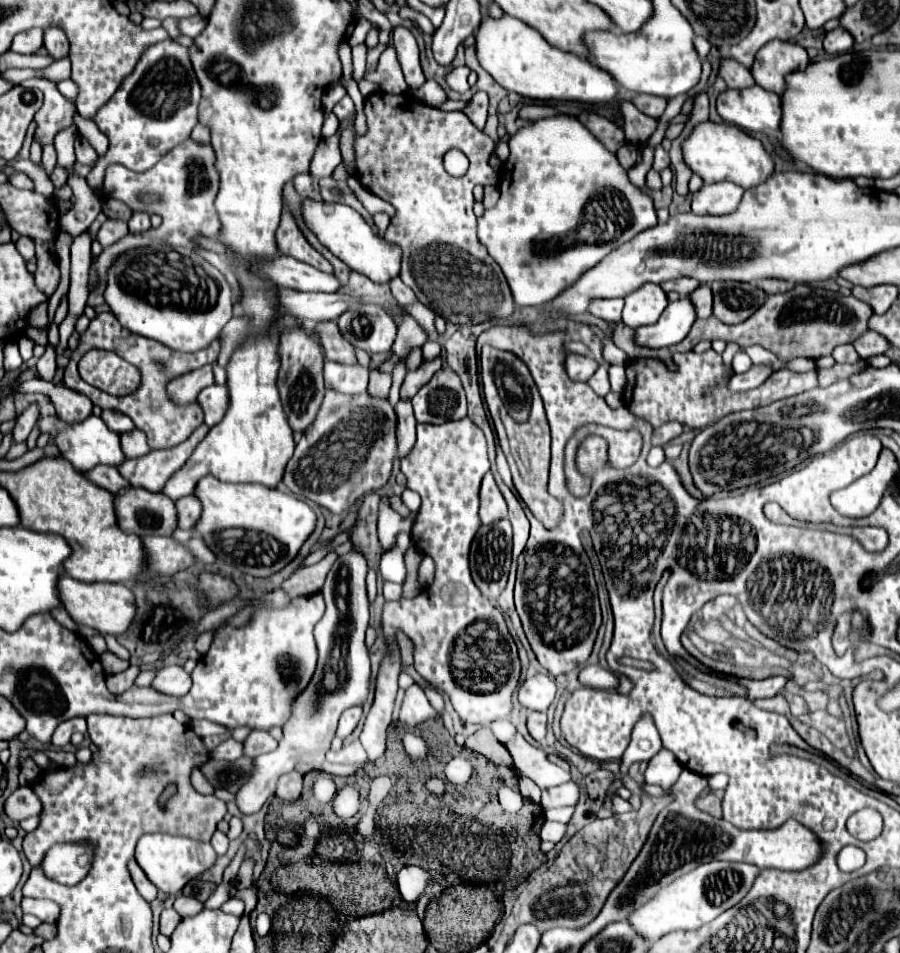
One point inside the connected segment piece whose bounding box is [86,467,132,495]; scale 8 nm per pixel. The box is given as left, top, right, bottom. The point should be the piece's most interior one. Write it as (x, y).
(107, 477)

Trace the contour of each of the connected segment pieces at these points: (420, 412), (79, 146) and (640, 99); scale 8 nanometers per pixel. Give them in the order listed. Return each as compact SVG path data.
M448 367L440 369L412 397L412 407L418 423L446 423L466 417L466 395L458 375Z
M78 135L76 137L76 163L92 165L96 159L98 159L98 153L94 151L94 147L88 143L84 135Z
M636 95L634 105L642 113L646 113L646 115L650 115L654 119L660 119L664 109L666 109L666 99L664 97L654 97L654 95Z

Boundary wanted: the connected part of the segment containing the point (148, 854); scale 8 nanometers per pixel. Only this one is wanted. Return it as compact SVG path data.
M146 833L140 837L136 847L136 861L146 873L146 877L164 893L180 893L180 889L198 875L210 869L216 861L216 851L210 843L202 843L190 839L186 835L170 835L170 833Z

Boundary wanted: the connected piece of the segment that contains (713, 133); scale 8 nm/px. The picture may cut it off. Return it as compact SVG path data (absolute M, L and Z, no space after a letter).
M704 121L696 125L692 135L682 143L682 153L688 167L694 173L698 173L704 179L704 183L732 181L744 189L750 189L758 183L764 183L774 173L774 159L764 149L764 145L758 139L746 135L736 125L728 123Z

